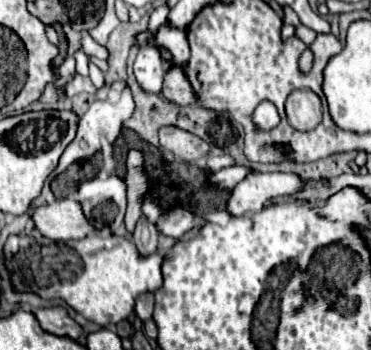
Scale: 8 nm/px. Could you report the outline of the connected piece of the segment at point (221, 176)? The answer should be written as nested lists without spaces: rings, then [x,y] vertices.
[[[234,165],[234,167],[226,167],[220,171],[210,171],[208,173],[208,185],[216,187],[216,189],[232,189],[238,181],[242,181],[246,177],[250,169],[242,167],[242,165]]]

